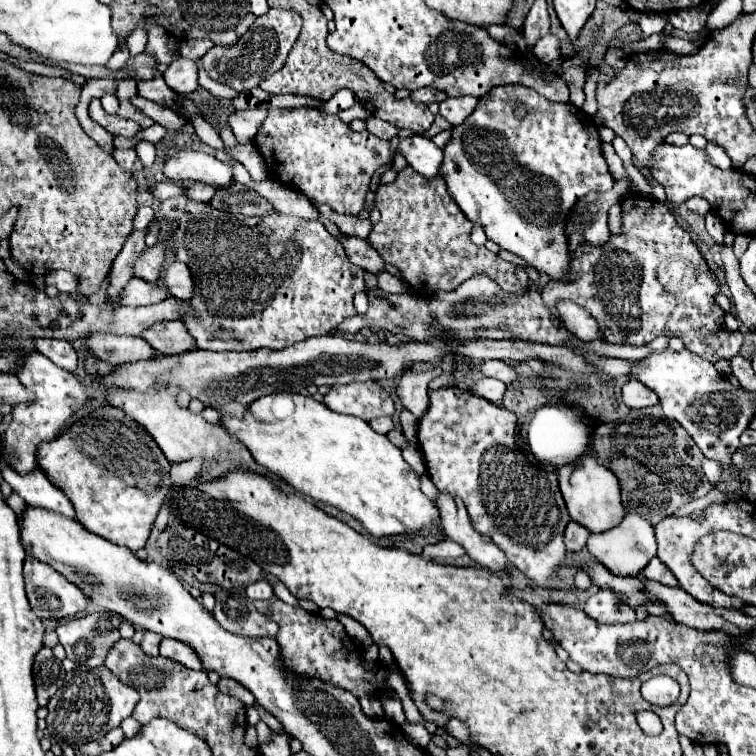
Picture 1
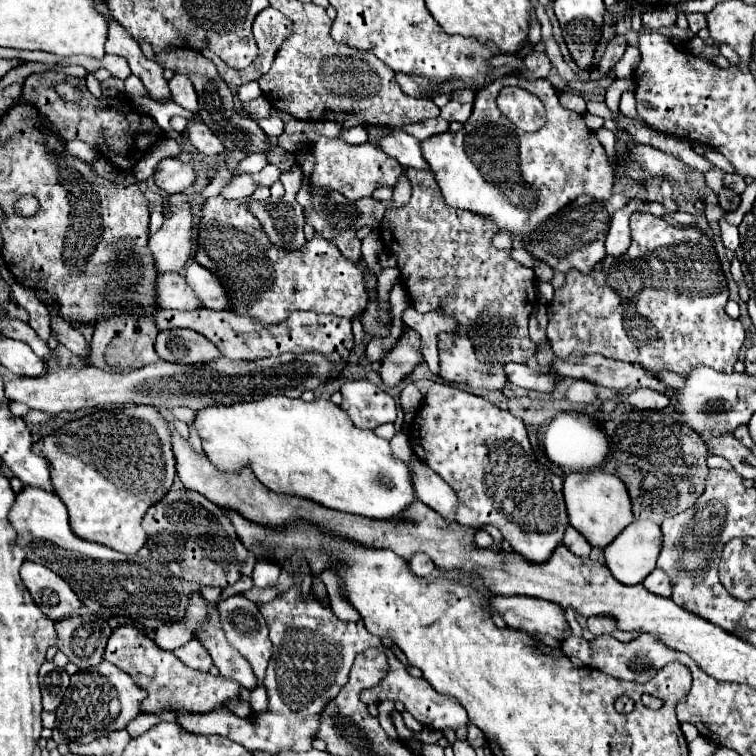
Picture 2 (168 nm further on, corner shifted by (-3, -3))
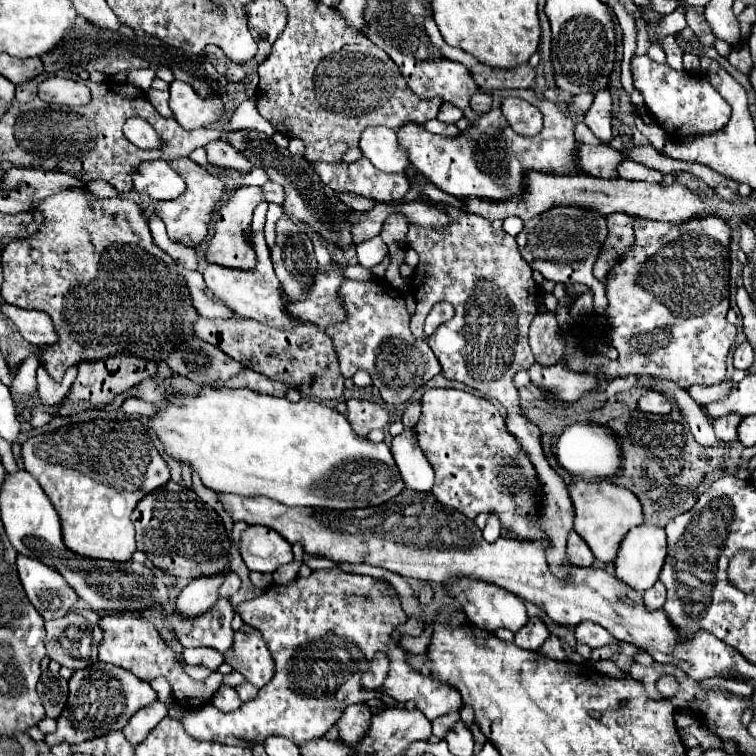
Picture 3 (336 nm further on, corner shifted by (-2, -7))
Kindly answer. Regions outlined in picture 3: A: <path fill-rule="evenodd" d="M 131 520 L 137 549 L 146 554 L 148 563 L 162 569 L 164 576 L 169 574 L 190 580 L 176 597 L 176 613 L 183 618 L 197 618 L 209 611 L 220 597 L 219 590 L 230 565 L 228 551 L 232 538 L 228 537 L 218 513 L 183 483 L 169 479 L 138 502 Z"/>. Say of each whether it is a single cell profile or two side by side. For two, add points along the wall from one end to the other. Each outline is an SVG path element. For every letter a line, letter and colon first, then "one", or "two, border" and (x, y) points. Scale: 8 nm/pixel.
A: two, border (226, 573), (210, 574), (190, 580)

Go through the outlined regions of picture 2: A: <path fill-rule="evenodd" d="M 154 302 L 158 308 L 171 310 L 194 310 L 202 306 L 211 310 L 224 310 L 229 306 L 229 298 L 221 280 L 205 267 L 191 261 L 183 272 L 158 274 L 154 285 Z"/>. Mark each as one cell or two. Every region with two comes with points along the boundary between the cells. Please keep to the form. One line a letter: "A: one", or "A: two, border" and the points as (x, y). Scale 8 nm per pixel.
A: two, border (183, 272), (185, 282), (191, 288), (201, 306)

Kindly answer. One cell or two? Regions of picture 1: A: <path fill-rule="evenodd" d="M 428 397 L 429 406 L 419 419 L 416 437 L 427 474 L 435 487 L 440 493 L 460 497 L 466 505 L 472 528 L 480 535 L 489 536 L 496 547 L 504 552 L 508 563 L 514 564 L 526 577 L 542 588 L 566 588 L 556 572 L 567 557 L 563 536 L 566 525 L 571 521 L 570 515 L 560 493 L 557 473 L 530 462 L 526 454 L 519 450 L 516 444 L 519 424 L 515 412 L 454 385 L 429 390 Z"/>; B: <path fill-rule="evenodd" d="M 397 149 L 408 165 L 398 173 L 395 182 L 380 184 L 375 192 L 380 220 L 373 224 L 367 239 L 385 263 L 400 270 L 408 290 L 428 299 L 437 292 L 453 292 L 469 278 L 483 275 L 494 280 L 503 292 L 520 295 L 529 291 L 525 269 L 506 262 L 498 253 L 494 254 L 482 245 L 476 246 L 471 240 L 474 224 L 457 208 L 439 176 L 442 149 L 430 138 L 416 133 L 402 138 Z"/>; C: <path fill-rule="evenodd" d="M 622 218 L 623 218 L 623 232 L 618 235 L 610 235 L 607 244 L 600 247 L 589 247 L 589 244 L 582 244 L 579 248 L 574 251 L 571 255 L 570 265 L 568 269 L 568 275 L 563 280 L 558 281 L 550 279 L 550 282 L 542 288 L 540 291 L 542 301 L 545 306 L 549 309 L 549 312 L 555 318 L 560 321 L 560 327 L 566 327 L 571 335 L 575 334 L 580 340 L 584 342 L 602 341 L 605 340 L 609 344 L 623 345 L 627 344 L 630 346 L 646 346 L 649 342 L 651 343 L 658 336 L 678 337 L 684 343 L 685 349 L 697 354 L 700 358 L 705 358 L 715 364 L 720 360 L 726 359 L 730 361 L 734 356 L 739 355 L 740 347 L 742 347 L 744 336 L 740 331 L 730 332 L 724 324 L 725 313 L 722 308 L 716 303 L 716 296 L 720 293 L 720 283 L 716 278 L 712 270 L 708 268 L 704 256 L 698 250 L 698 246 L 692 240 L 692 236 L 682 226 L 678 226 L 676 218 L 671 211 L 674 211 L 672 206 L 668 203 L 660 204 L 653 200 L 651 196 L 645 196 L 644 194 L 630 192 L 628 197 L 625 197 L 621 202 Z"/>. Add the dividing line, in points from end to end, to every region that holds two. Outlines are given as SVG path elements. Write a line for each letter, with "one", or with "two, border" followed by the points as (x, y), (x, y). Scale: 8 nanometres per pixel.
A: one
B: two, border (408, 165), (426, 177), (438, 175)
C: two, border (565, 326), (555, 304), (562, 299), (570, 300), (595, 320), (604, 339)

